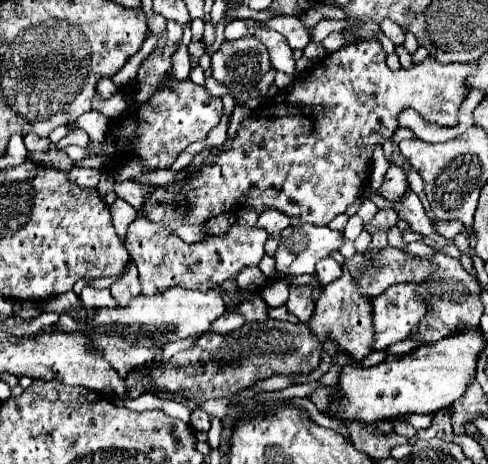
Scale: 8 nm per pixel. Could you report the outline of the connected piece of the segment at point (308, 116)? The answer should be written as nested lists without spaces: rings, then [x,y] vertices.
[[[375,40],[355,42],[327,54],[325,60],[313,62],[303,76],[295,78],[291,90],[283,90],[275,98],[265,100],[251,112],[251,116],[243,118],[231,148],[225,152],[213,150],[201,170],[189,174],[187,178],[149,190],[143,204],[143,216],[159,226],[165,226],[167,234],[175,234],[175,228],[181,224],[205,224],[207,220],[241,204],[245,204],[245,208],[253,208],[257,214],[267,208],[275,208],[287,214],[291,224],[329,224],[361,196],[359,190],[367,184],[369,168],[373,164],[371,152],[375,146],[383,146],[393,136],[399,126],[399,112],[413,108],[427,122],[437,126],[455,126],[457,110],[469,92],[465,88],[465,78],[471,72],[471,64],[439,64],[431,56],[409,70],[401,68],[393,72],[385,64],[381,44]]]

